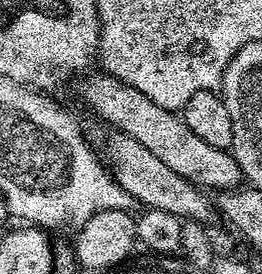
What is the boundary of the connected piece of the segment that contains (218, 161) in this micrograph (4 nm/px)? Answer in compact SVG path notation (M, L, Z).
M106 72L92 73L79 79L78 92L83 102L100 119L112 124L113 129L136 139L176 174L199 188L212 188L212 191L219 192L234 190L241 185L244 177L231 151L211 146L198 138L192 130L188 130L181 117L152 102L135 87L119 82Z

